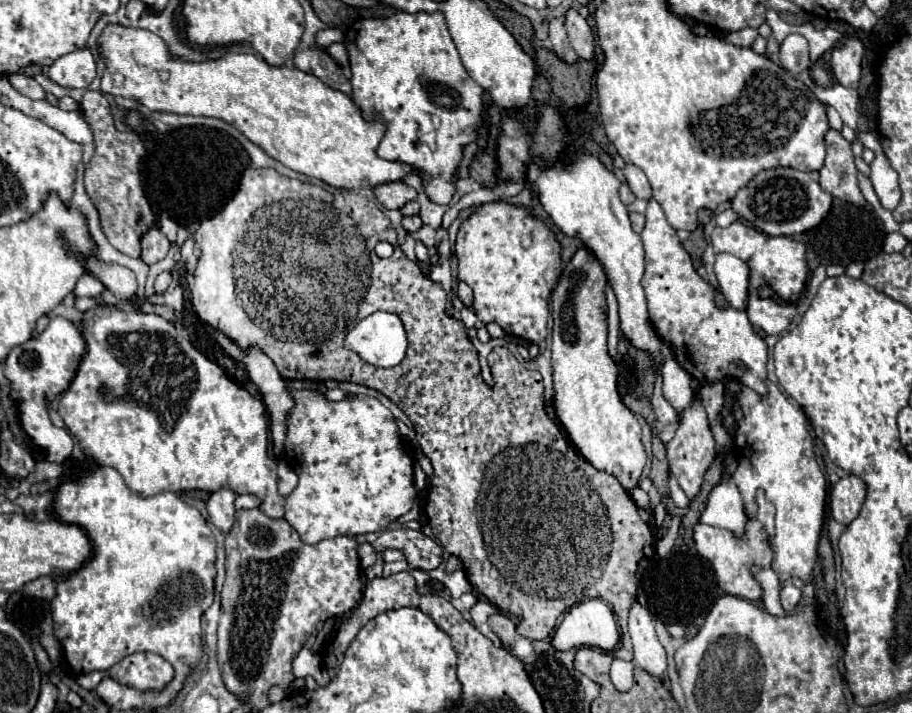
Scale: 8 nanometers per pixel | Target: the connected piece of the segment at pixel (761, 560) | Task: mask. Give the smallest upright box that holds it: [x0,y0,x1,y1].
[693,492,773,600]

